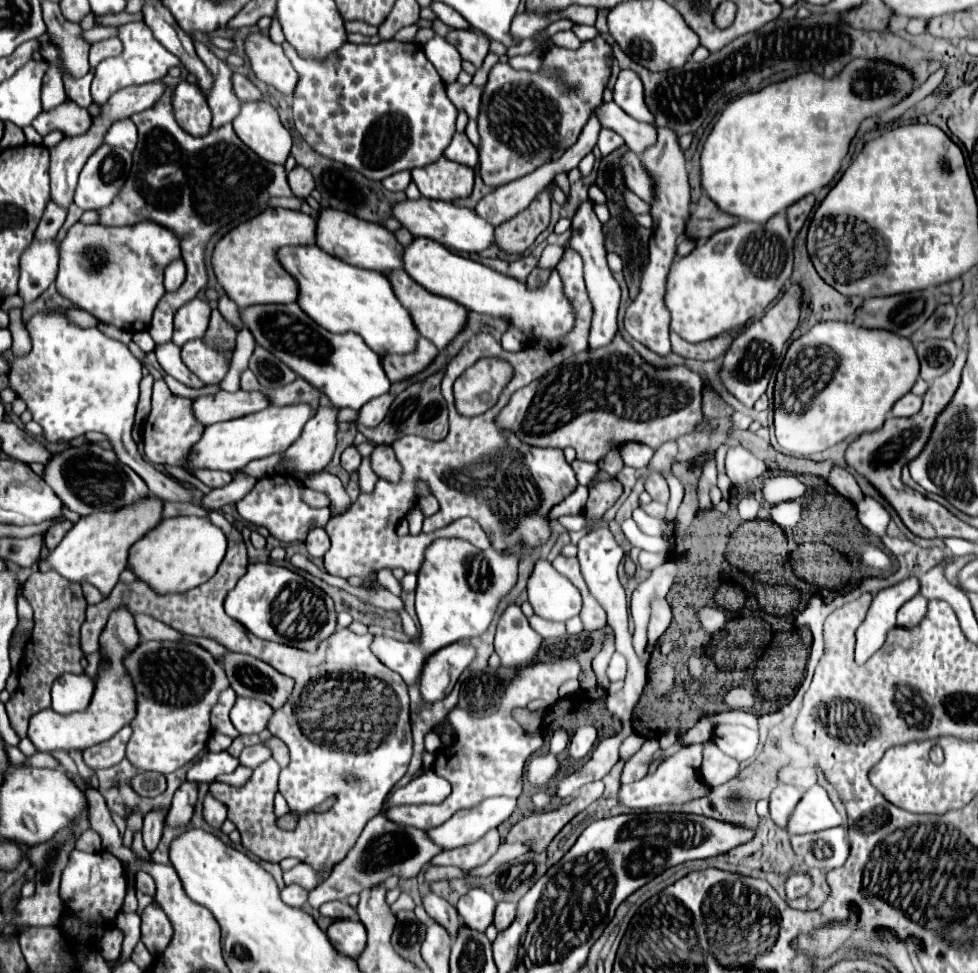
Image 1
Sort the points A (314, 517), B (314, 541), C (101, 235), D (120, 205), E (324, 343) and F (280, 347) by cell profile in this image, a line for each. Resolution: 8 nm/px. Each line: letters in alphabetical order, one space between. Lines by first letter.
A
B
C
D
E F

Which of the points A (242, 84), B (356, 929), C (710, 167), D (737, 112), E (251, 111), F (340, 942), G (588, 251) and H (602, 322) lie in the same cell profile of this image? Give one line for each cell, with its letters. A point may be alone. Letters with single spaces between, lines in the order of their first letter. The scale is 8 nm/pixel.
A
B F
C D
E
G H

